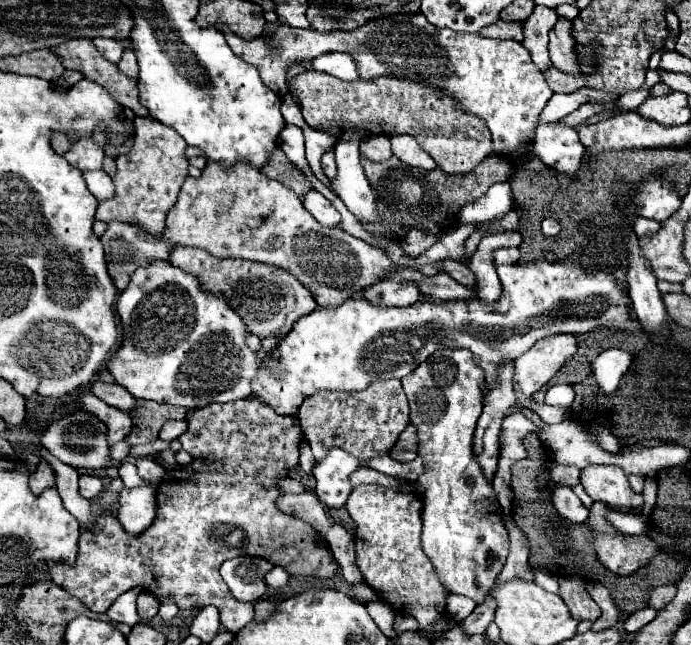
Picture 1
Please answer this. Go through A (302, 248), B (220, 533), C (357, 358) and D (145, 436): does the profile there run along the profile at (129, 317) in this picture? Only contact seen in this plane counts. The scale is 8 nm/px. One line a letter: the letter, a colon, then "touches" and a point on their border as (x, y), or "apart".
A: touches (141, 266)
B: touches (220, 402)
C: touches (255, 379)
D: touches (165, 402)

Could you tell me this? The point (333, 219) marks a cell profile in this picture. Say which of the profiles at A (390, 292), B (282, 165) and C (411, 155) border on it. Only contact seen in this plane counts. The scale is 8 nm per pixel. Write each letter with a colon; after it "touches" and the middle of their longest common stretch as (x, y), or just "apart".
A: apart
B: touches (306, 193)
C: apart

